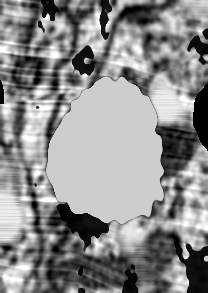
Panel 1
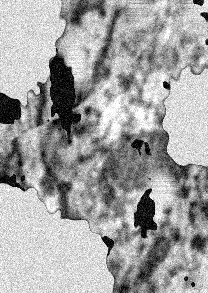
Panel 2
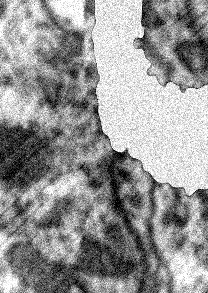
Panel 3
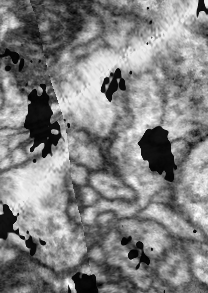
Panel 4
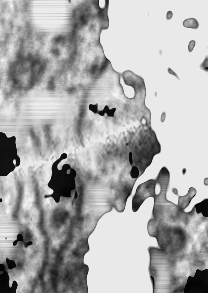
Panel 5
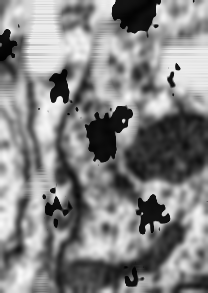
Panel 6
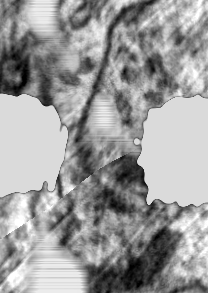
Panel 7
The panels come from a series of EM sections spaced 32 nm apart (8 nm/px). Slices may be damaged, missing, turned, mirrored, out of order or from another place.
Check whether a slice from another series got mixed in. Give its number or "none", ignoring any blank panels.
4

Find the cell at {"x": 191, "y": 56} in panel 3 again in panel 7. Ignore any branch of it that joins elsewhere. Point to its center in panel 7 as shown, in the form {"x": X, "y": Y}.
{"x": 11, "y": 74}

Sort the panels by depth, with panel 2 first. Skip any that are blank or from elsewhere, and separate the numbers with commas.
2, 6, 7, 1, 5, 3

